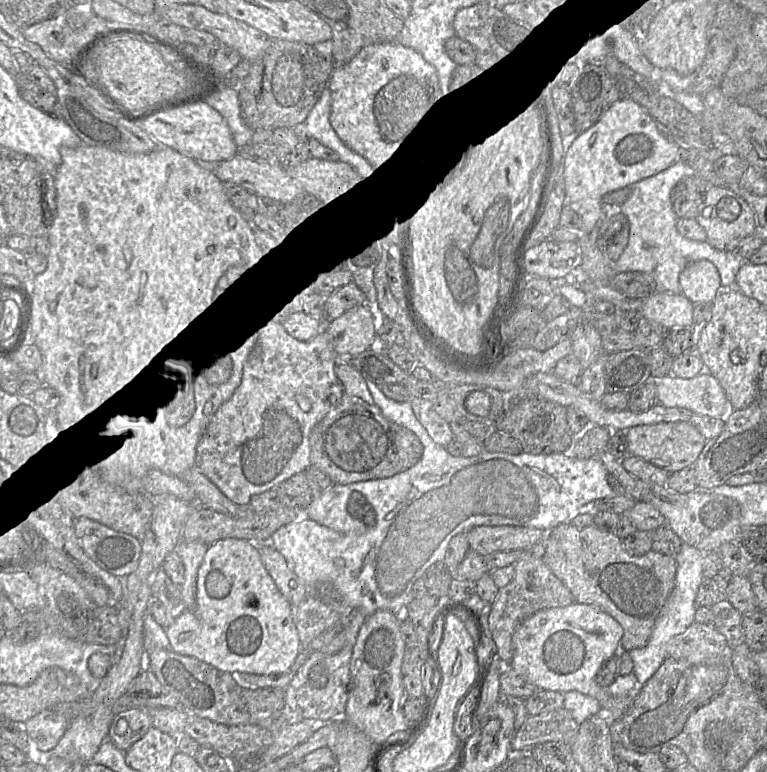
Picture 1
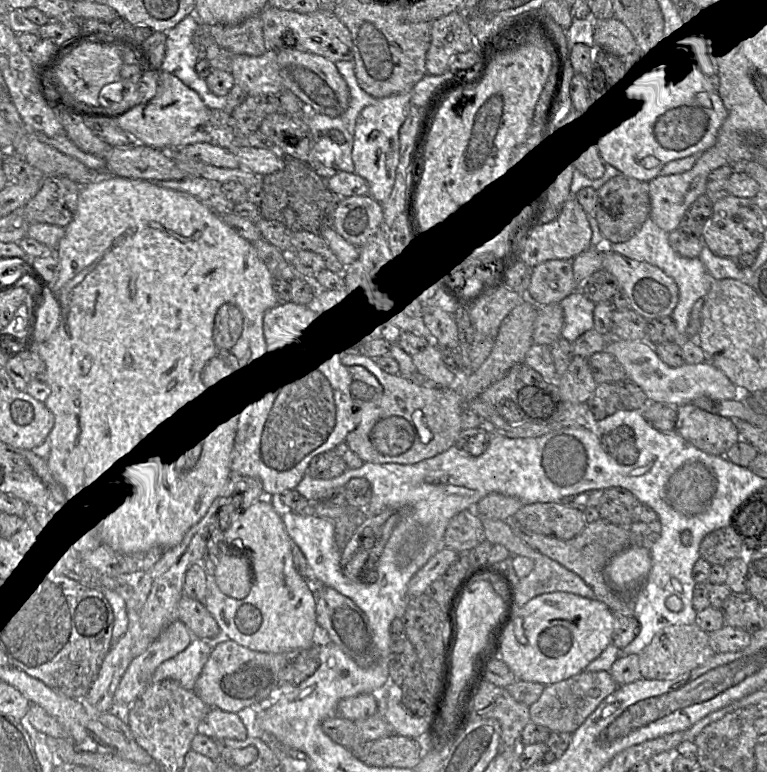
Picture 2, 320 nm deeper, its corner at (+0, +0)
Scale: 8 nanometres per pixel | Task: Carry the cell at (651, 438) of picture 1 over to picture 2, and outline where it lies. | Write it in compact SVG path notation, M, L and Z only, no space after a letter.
M695 405L677 407L675 431L687 442L712 455L724 455L741 440L735 421Z

